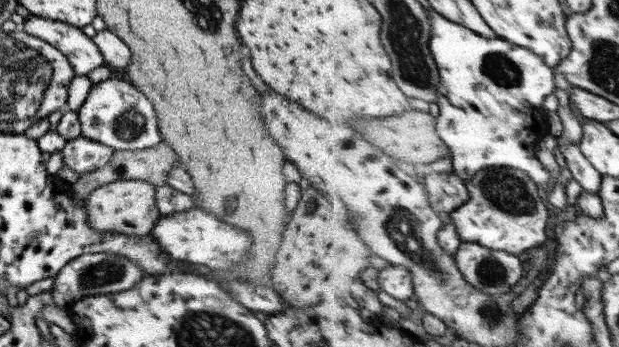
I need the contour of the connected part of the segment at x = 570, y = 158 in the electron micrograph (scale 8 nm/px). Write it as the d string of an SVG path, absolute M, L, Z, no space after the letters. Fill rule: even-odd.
M560 146L568 170L577 179L585 192L599 194L603 182L603 175L595 169L582 154L578 146Z

